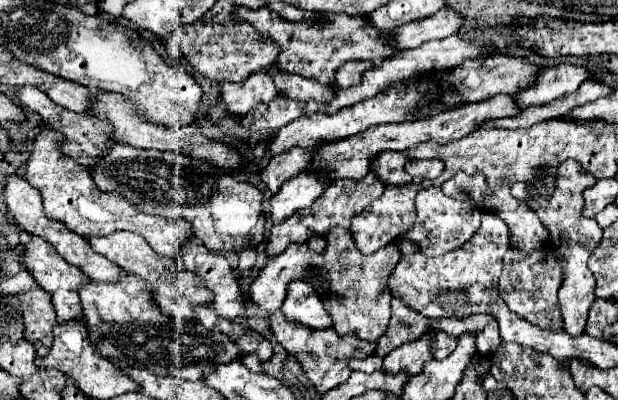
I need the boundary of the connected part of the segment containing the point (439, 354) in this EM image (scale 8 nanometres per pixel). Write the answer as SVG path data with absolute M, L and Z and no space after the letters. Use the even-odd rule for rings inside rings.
M433 332L431 334L433 358L437 358L437 360L447 358L457 348L457 342L459 342L459 336L451 336L447 332Z

